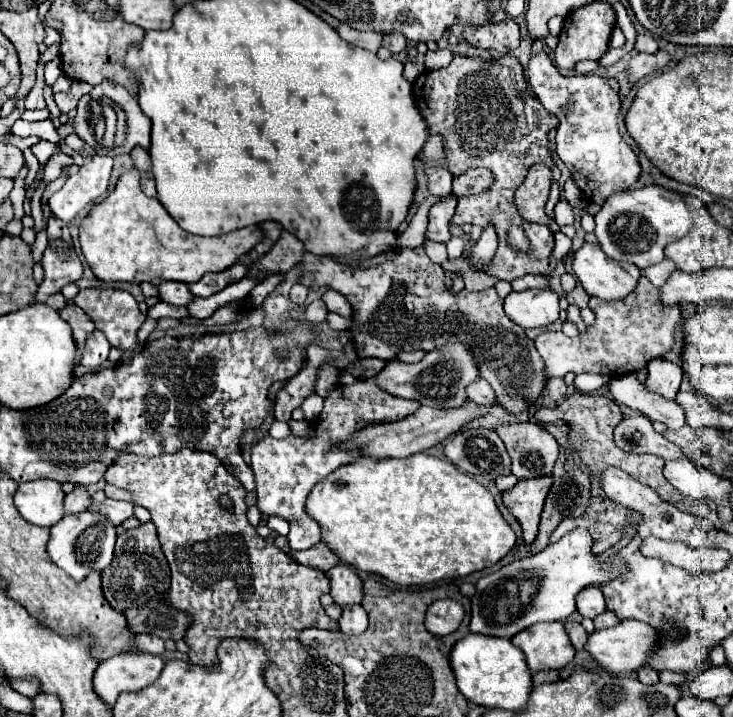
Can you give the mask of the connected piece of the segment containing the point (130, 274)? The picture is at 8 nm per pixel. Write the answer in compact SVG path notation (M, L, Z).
M135 168L127 170L119 178L115 190L101 204L95 204L81 224L81 250L99 280L121 280L135 284L177 280L191 284L207 272L227 270L263 240L263 230L259 226L247 226L215 238L189 234L169 216L157 198L149 198L141 190L139 178L141 174Z

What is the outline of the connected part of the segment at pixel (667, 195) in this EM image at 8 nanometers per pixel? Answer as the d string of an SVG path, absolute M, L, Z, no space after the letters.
M645 186L609 196L595 214L595 236L603 252L619 262L631 262L637 268L649 268L665 258L663 248L693 228L693 214L681 196L661 186Z

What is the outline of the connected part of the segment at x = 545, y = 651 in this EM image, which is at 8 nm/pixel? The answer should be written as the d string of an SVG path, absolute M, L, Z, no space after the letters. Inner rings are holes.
M561 622L533 624L527 630L521 630L521 634L513 636L511 642L525 652L531 672L561 670L575 656L575 648L569 642Z

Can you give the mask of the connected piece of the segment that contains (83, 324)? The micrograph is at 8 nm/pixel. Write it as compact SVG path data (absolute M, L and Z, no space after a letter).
M67 304L63 310L59 310L61 318L69 322L71 330L73 330L73 338L75 338L75 344L77 344L77 356L75 356L75 364L81 364L81 358L83 358L83 348L85 348L85 340L87 336L95 330L95 324L87 318L87 314L75 306L75 304Z

